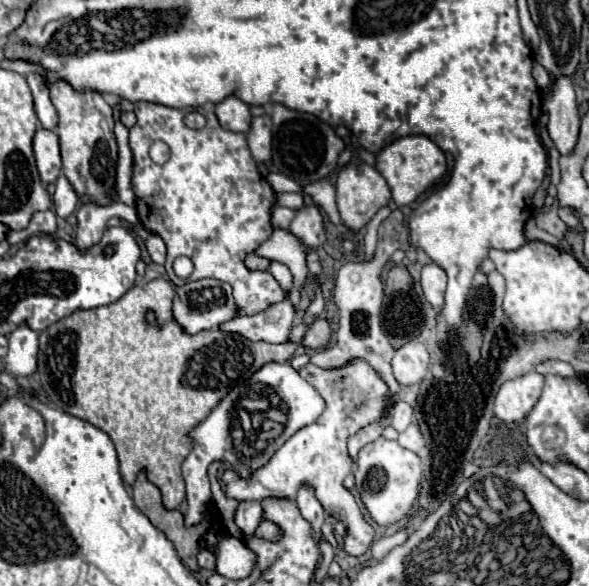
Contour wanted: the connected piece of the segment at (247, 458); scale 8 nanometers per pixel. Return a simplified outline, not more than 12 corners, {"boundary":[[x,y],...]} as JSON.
{"boundary":[[289,362],[265,364],[191,432],[185,524],[203,520],[207,466],[265,466],[325,410]]}

